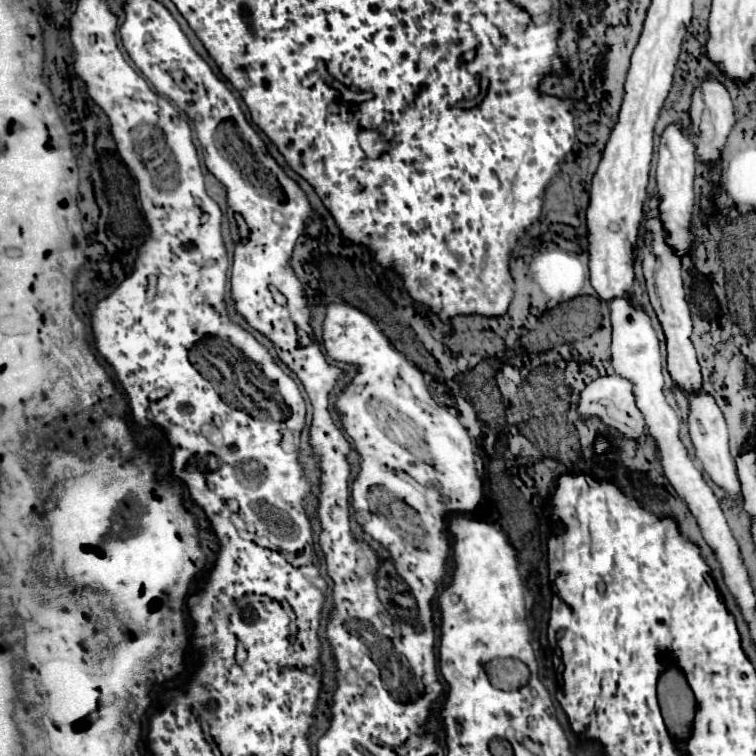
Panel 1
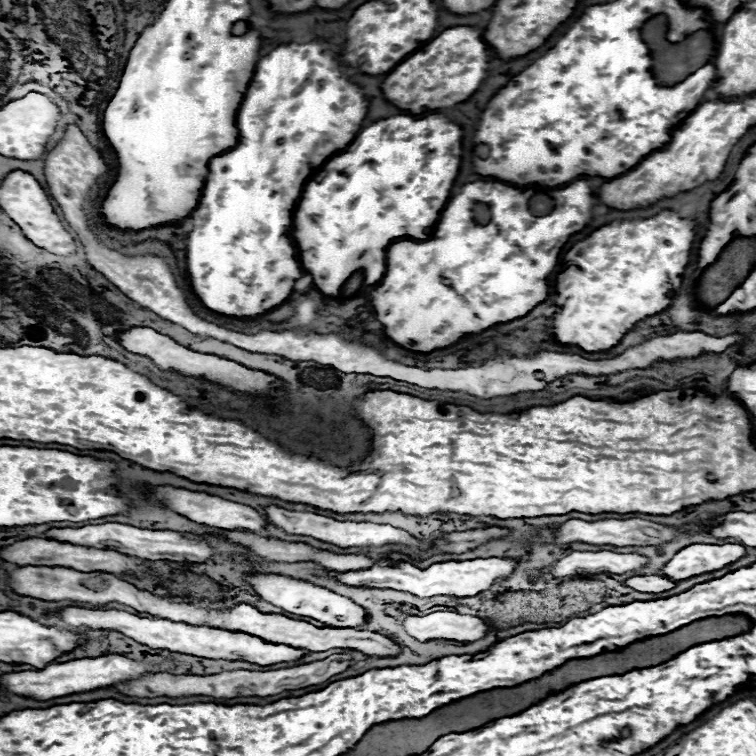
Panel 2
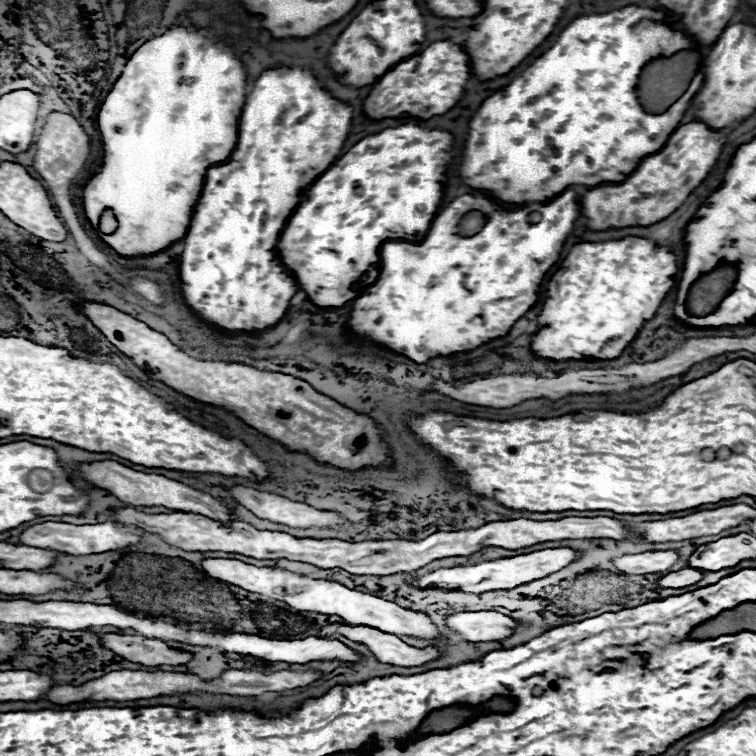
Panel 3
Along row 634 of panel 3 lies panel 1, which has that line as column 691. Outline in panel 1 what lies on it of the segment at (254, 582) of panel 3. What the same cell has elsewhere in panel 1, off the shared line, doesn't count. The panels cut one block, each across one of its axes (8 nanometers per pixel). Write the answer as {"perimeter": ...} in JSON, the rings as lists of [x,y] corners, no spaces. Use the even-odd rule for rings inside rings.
{"perimeter":[[[696,394],[696,396],[688,396],[690,400],[690,416],[688,416],[688,426],[690,426],[690,438],[696,450],[696,458],[700,460],[704,472],[712,478],[712,482],[716,486],[720,486],[732,500],[742,502],[742,492],[740,492],[740,480],[736,474],[736,464],[734,458],[730,456],[728,450],[728,432],[726,432],[726,422],[724,416],[720,412],[720,408],[716,406],[714,398],[710,394]]]}

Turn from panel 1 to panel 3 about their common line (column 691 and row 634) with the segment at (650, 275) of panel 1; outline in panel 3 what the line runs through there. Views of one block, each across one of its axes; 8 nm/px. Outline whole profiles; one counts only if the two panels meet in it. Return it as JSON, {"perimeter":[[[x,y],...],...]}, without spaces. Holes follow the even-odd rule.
{"perimeter":[[[330,624],[318,630],[320,638],[332,640],[334,634],[342,634],[352,642],[364,644],[382,664],[394,664],[394,666],[422,666],[428,660],[434,660],[438,656],[436,648],[414,648],[404,644],[398,636],[380,632],[376,628],[360,628],[360,626],[348,626],[348,624]]]}

